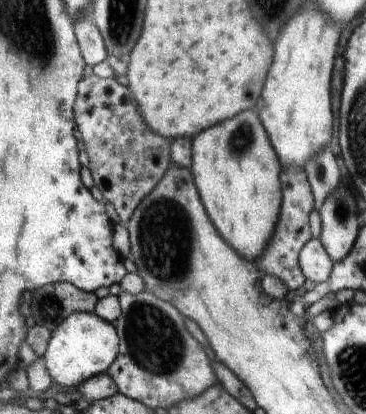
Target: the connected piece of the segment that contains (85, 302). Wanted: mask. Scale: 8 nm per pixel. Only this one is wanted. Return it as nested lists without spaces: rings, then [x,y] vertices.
[[[57,282],[57,284],[39,287],[33,293],[33,303],[31,304],[33,319],[37,325],[44,326],[50,331],[54,331],[73,312],[93,313],[98,302],[95,293],[79,290],[68,282]]]

